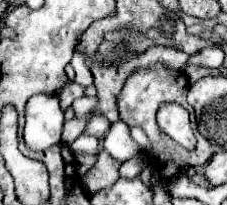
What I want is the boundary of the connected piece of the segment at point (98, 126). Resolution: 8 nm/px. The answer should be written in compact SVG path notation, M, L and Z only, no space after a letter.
M93 116L91 122L89 122L87 128L85 128L85 134L97 136L97 138L105 138L107 132L109 132L109 128L111 128L111 122L109 122L107 118L103 118L103 116Z

